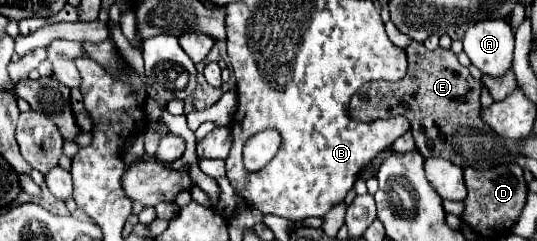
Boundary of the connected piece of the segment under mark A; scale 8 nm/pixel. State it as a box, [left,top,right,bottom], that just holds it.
[463,19,513,77]

